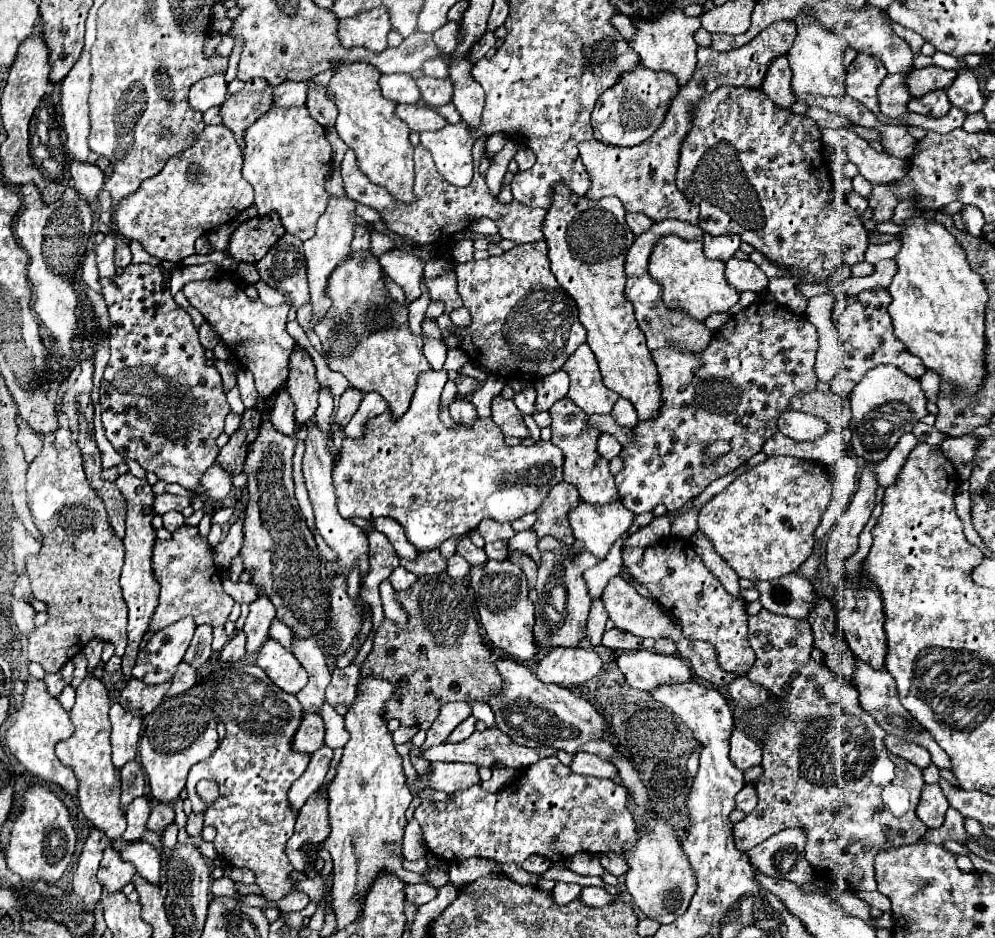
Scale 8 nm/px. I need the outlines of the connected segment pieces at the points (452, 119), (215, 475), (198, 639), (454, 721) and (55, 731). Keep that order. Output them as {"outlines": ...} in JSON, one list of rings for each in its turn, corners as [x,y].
{"outlines":[[[[452,102],[445,106],[434,108],[434,110],[439,112],[450,124],[456,124],[461,120],[461,116]]],[[[215,462],[205,474],[203,474],[203,480],[201,480],[201,486],[205,488],[207,496],[213,498],[213,500],[221,500],[229,494],[231,490],[231,474],[219,464]]],[[[201,624],[195,630],[191,646],[189,646],[187,654],[185,654],[185,660],[191,662],[195,668],[199,668],[211,656],[211,640],[213,640],[211,632],[213,632],[213,628],[207,626],[207,624]]],[[[449,702],[443,704],[443,710],[439,712],[439,718],[431,724],[431,728],[427,730],[427,740],[423,742],[421,750],[431,748],[433,744],[445,742],[449,738],[449,734],[471,714],[471,706],[467,702]]],[[[27,680],[27,690],[25,690],[25,698],[21,708],[15,714],[15,722],[9,728],[7,736],[5,736],[5,744],[11,750],[11,754],[15,756],[29,772],[31,776],[35,776],[39,782],[55,782],[57,786],[61,786],[69,796],[77,796],[77,778],[71,772],[71,768],[67,768],[65,764],[59,762],[59,758],[55,756],[55,744],[69,738],[73,734],[73,724],[69,720],[69,714],[63,710],[63,706],[51,698],[43,686],[41,680]]]]}

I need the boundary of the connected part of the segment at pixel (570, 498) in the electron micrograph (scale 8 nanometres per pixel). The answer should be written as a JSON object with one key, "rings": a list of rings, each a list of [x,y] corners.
{"rings":[[[559,482],[551,490],[551,494],[543,502],[543,506],[539,506],[539,510],[537,510],[537,522],[533,524],[537,538],[549,534],[549,536],[557,538],[559,542],[571,546],[575,542],[575,536],[569,526],[569,512],[579,502],[581,502],[581,498],[579,498],[577,486],[567,484],[567,482]]]}

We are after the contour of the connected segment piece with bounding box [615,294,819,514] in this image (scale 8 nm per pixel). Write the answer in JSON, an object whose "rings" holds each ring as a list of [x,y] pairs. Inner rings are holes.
{"rings":[[[759,294],[759,300],[749,308],[731,316],[727,326],[717,332],[711,346],[701,354],[685,354],[675,348],[651,352],[659,370],[663,404],[655,418],[643,420],[631,428],[633,438],[619,452],[623,470],[615,476],[615,482],[623,494],[623,506],[635,514],[651,512],[657,504],[665,504],[667,510],[677,510],[689,498],[699,496],[713,480],[733,472],[753,454],[761,452],[763,442],[777,432],[779,414],[791,410],[791,398],[817,388],[813,370],[817,350],[819,334],[805,314],[793,314],[779,302],[769,302]],[[717,440],[729,442],[731,450],[713,462],[707,458],[705,448],[709,442]]]}

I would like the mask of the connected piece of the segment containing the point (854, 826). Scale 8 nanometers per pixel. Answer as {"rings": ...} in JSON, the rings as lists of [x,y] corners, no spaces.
{"rings":[[[761,610],[759,614],[755,616],[749,616],[749,644],[751,648],[755,650],[757,654],[757,660],[753,664],[753,668],[749,670],[747,678],[751,678],[753,682],[759,682],[763,688],[767,688],[773,696],[777,698],[783,698],[787,700],[787,706],[785,706],[785,712],[779,720],[775,720],[771,726],[769,726],[769,738],[763,742],[763,776],[759,778],[759,782],[755,784],[757,788],[757,794],[759,794],[759,802],[757,802],[757,808],[747,814],[741,822],[737,822],[733,826],[733,840],[735,840],[735,846],[742,852],[747,852],[757,844],[761,844],[771,835],[780,832],[787,828],[793,828],[793,826],[799,826],[807,832],[807,846],[805,846],[805,858],[809,860],[809,864],[821,872],[823,878],[831,878],[831,880],[843,880],[847,882],[851,888],[855,890],[875,890],[875,854],[887,846],[899,846],[899,844],[907,844],[907,842],[917,842],[925,832],[927,828],[923,826],[923,822],[919,822],[919,818],[915,816],[915,808],[917,808],[917,802],[919,802],[919,796],[921,796],[921,790],[925,786],[923,782],[923,776],[921,776],[921,770],[911,764],[911,762],[905,762],[903,758],[895,756],[893,752],[887,750],[885,746],[885,736],[887,732],[875,722],[875,718],[861,708],[859,704],[859,692],[857,688],[853,688],[851,684],[843,682],[843,680],[835,680],[835,674],[831,674],[827,670],[825,664],[817,664],[813,658],[811,658],[811,650],[813,650],[813,632],[811,632],[811,624],[809,622],[795,622],[793,618],[783,618],[783,616],[777,616],[777,614],[771,614],[767,610]]]}

